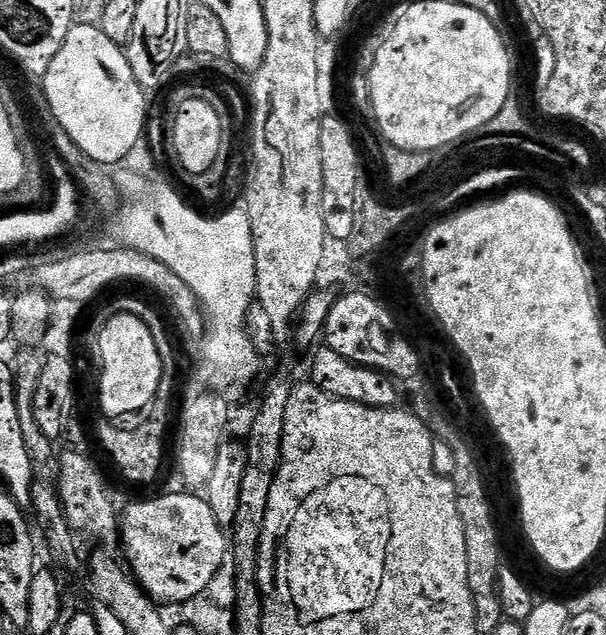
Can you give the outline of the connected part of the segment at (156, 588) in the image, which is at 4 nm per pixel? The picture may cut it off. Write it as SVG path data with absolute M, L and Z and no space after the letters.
M183 490L158 496L152 500L130 505L120 518L120 540L130 560L129 569L141 589L162 606L182 606L201 597L218 572L224 554L230 550L226 530L221 527L214 512L201 495Z

